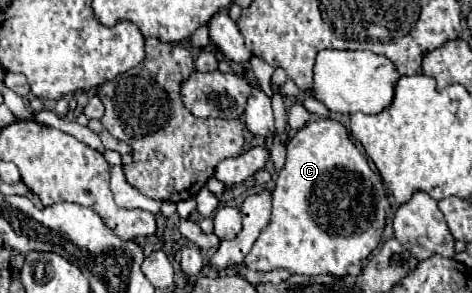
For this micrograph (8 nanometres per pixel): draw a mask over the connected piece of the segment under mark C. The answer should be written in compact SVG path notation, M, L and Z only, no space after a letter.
M317 118L305 124L289 142L287 142L287 160L279 172L277 186L273 190L273 214L269 226L261 232L253 250L245 258L249 270L273 270L287 268L291 274L331 274L347 276L359 274L363 262L379 246L383 226L385 226L385 208L389 200L385 196L385 186L379 174L375 174L367 158L351 142L343 124L335 118Z

